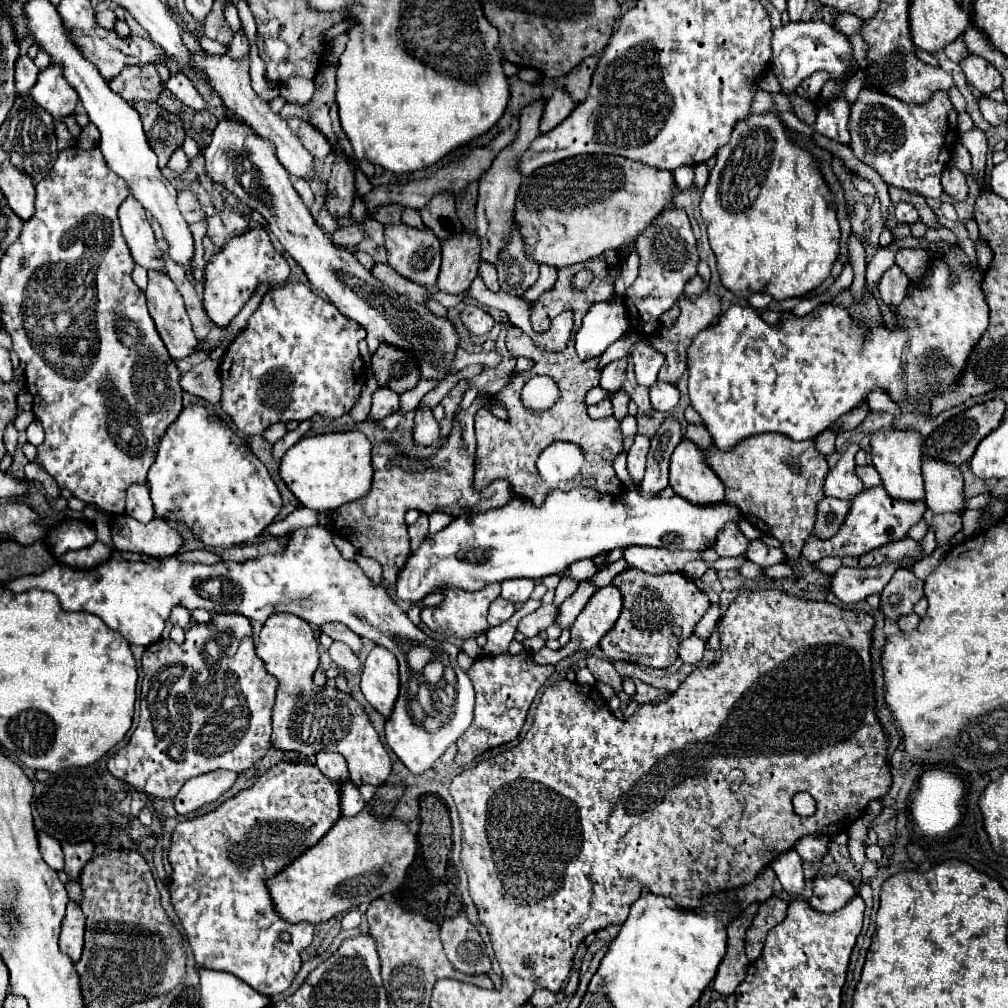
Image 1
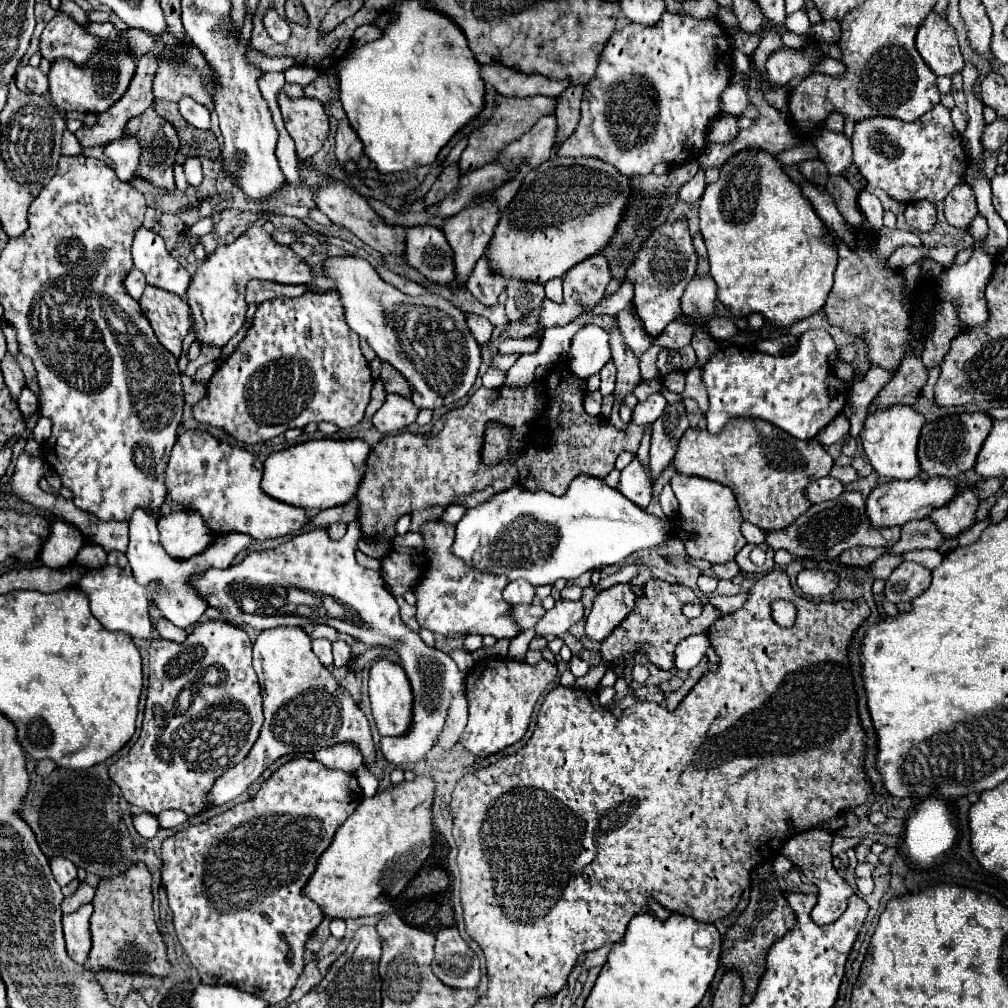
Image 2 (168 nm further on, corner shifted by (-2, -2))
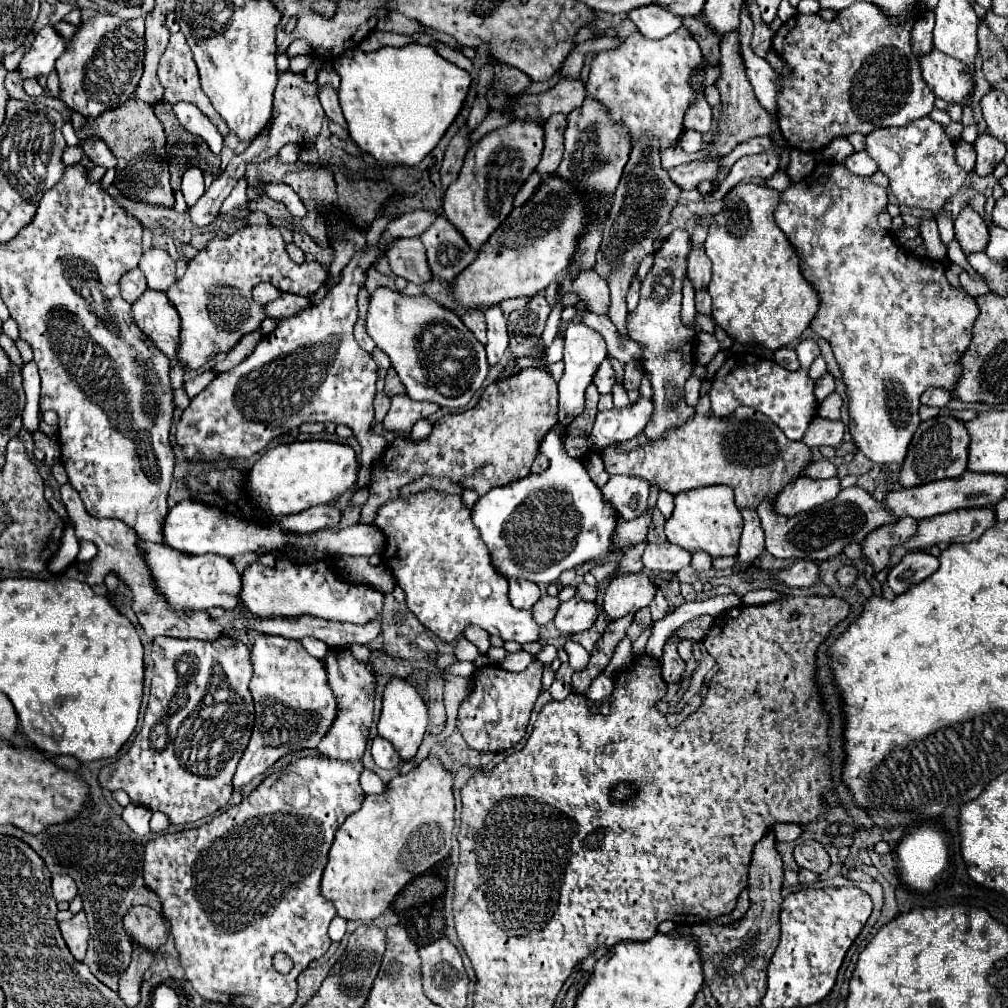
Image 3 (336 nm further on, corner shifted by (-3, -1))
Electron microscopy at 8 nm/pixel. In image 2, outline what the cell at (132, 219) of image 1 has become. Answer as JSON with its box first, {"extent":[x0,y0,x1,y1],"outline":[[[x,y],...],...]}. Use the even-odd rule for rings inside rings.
{"extent":[132,226,190,298],"outline":[[[144,226],[136,228],[132,256],[134,266],[144,272],[148,284],[184,298],[190,284],[190,274],[166,252],[162,236]]]}

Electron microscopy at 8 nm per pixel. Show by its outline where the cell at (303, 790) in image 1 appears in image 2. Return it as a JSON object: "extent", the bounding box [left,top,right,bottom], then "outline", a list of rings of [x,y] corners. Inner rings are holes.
{"extent":[162,758,362,1004],"outline":[[[292,758],[248,802],[236,804],[202,824],[188,826],[162,842],[162,886],[168,892],[174,930],[204,984],[232,984],[256,996],[262,992],[262,1000],[268,1004],[290,996],[304,968],[304,944],[324,918],[320,908],[302,896],[302,888],[320,854],[330,846],[334,832],[360,800],[362,794],[354,774],[330,770],[318,760]],[[262,914],[268,914],[270,920],[264,920]],[[280,934],[286,934],[286,940]],[[288,950],[292,950],[290,962]]]}

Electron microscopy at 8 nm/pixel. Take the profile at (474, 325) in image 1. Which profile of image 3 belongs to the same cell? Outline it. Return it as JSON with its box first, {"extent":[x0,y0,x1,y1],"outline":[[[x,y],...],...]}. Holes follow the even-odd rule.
{"extent":[461,309,487,345],"outline":[[[475,309],[475,311],[467,311],[467,313],[463,313],[463,317],[461,317],[461,321],[465,323],[465,327],[477,337],[477,341],[481,341],[483,345],[485,345],[485,329],[487,329],[487,325],[485,325],[485,313],[481,311],[481,309]]]}

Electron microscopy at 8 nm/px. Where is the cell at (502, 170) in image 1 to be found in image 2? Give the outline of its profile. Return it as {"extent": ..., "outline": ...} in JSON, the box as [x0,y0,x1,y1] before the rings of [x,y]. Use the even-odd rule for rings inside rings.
{"extent":[466,258,506,306],"outline":[[[480,258],[476,262],[476,268],[472,272],[472,276],[466,282],[466,288],[486,306],[492,306],[498,302],[498,294],[506,288],[506,280],[504,276],[500,276],[498,272],[492,272],[488,258]]]}

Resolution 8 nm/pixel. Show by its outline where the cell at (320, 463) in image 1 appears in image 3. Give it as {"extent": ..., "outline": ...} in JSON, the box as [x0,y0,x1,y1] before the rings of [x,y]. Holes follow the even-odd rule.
{"extent":[245,441,357,519],"outline":[[[295,441],[277,445],[261,455],[249,469],[245,491],[249,501],[263,513],[275,519],[301,513],[313,505],[333,503],[357,481],[357,459],[349,445],[331,441]]]}

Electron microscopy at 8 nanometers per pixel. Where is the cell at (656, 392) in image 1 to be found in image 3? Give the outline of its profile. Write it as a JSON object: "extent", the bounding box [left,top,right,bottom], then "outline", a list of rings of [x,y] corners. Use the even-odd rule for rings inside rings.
{"extent":[589,399,653,451],"outline":[[[639,399],[637,403],[623,407],[623,409],[609,409],[597,413],[597,421],[593,425],[593,431],[589,435],[589,449],[591,451],[601,451],[601,447],[609,443],[621,443],[637,437],[649,417],[653,413],[653,403],[651,399]]]}

